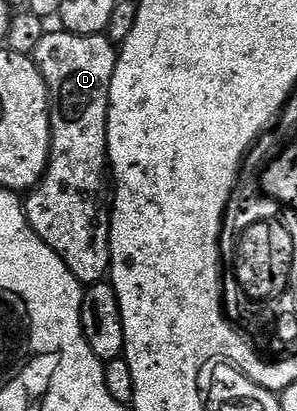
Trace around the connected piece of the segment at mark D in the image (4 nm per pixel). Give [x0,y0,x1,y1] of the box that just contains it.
[23,30,116,285]

